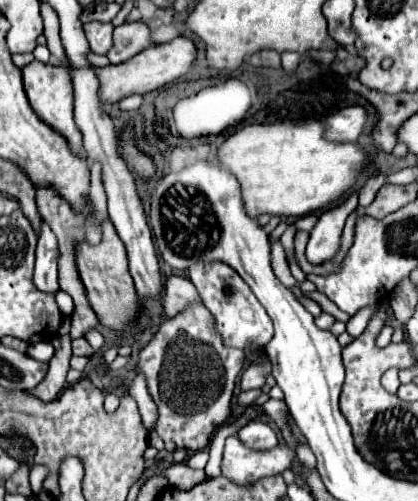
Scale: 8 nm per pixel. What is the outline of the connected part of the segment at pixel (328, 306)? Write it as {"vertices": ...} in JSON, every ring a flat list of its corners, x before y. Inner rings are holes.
{"vertices":[[314,291,312,293,302,292,303,295,307,298,311,298,316,301,324,312,331,314,336,320,347,323,349,321,350,316,345,312,341,311,332,301,330,301,324,294,319,291]]}

